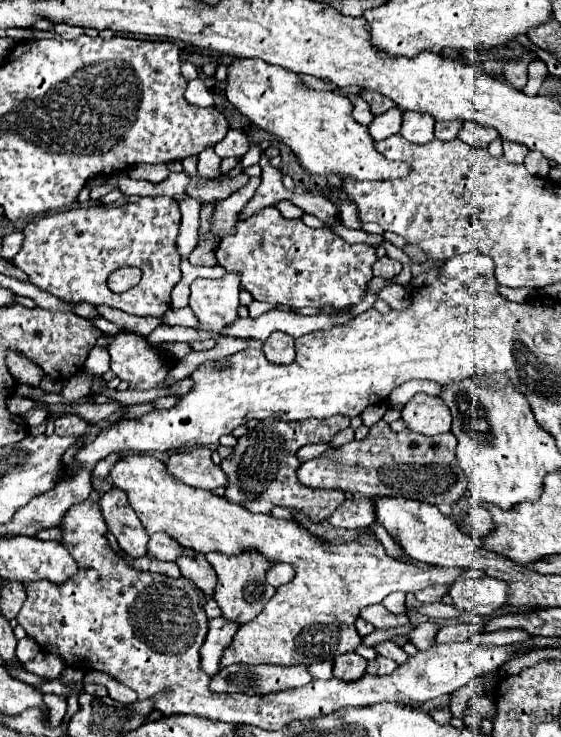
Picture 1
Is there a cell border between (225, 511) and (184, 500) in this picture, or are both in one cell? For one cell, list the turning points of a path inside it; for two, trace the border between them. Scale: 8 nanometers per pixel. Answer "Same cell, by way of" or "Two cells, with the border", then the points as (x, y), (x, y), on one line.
Same cell, by way of (204, 504)

